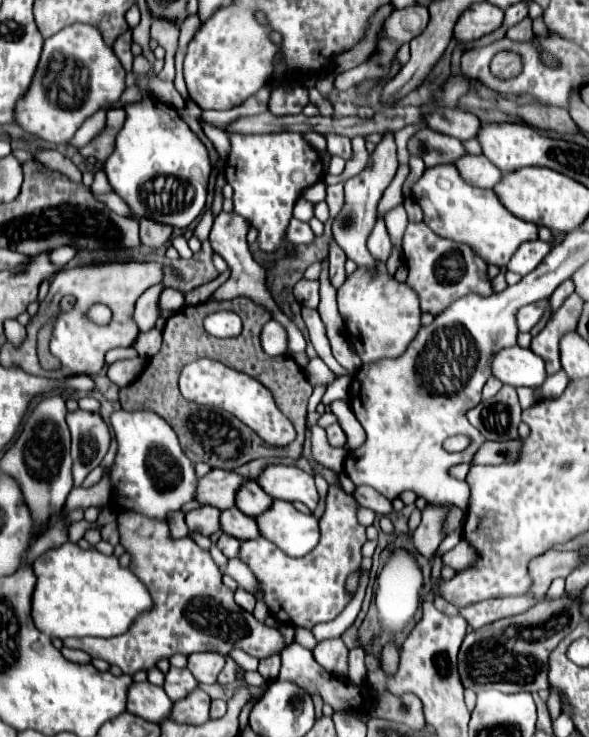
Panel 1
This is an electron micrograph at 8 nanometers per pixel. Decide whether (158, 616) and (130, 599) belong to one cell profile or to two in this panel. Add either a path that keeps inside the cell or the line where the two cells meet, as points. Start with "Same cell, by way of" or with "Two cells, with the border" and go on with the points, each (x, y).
Two cells, with the border (116, 637), (128, 632), (133, 621), (136, 621), (136, 618), (141, 613), (151, 610), (153, 606), (148, 587), (142, 581), (139, 581), (128, 568)

